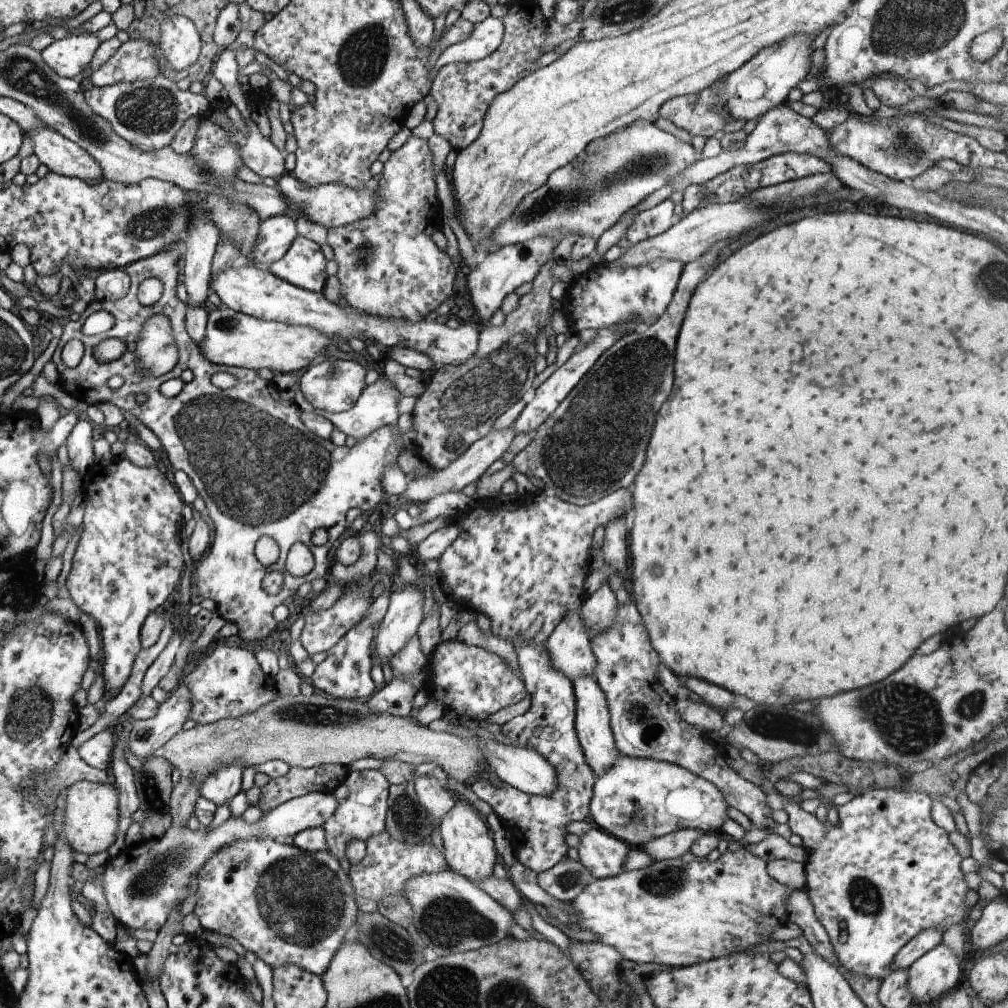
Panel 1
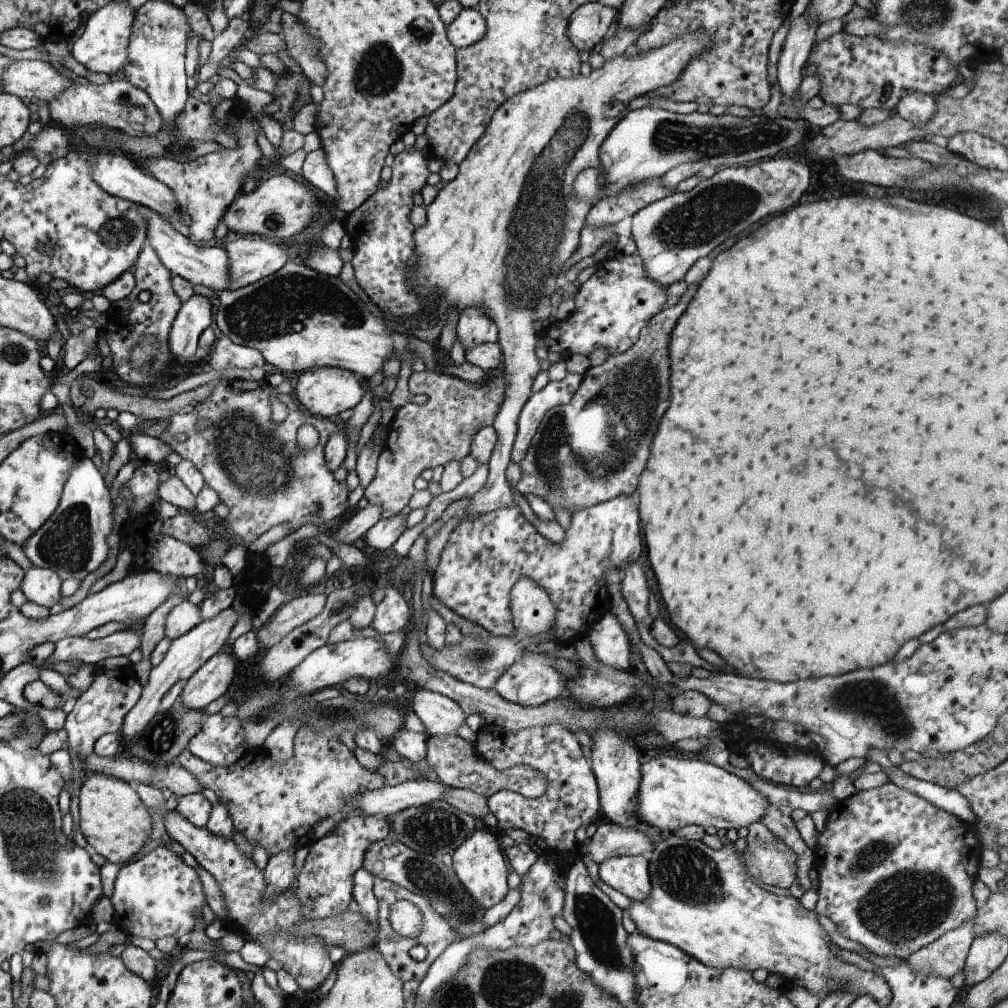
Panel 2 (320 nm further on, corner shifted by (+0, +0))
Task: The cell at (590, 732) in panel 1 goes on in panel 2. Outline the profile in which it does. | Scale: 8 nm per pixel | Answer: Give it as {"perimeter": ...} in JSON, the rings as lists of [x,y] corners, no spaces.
{"perimeter":[[[600,729],[590,737],[594,742],[591,757],[602,812],[610,818],[612,823],[627,829],[642,831],[649,835],[653,843],[658,844],[665,836],[665,833],[655,828],[655,826],[639,821],[635,816],[634,804],[636,804],[639,791],[642,765],[640,764],[640,756],[632,747],[631,740],[608,729]]]}

